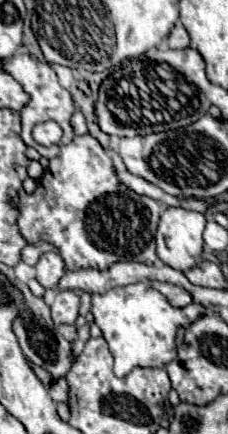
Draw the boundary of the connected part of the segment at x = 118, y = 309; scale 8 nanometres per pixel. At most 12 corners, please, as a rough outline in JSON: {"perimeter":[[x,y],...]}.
{"perimeter":[[150,283],[92,295],[114,373],[166,367],[178,327],[208,315]]}

